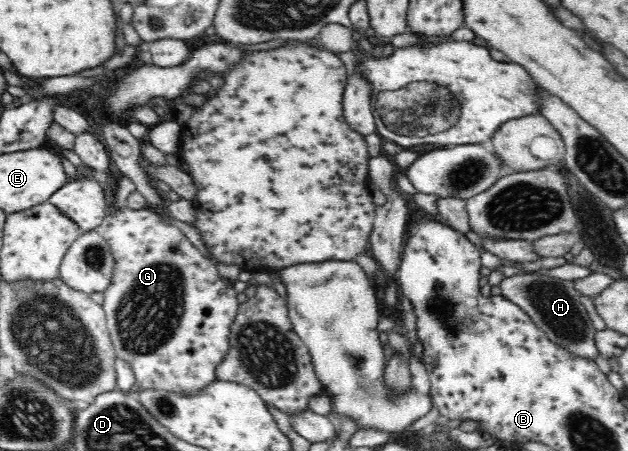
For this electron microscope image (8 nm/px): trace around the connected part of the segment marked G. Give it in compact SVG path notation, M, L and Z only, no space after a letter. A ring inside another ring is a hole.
M129 206L117 208L105 217L103 223L95 231L106 239L106 242L111 246L113 256L115 256L115 275L113 275L113 281L111 281L109 289L103 293L104 312L106 313L107 327L116 356L127 360L133 366L133 370L135 370L135 378L137 378L135 388L153 387L177 392L196 392L206 383L217 378L215 368L221 363L229 349L229 324L233 321L235 314L237 314L237 307L240 305L236 298L238 291L234 288L232 282L220 274L214 262L207 259L189 241L189 238L181 231L181 228L167 222L163 216L157 214L157 210L131 209Z

